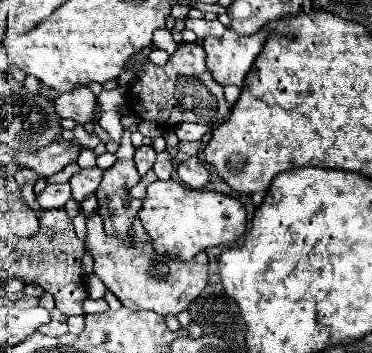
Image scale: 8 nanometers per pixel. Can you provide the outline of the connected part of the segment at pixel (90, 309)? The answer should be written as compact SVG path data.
M87 298L87 300L85 300L85 306L83 306L85 314L95 314L95 312L105 312L107 308L109 308L109 304L107 304L105 300L93 300L91 298Z

